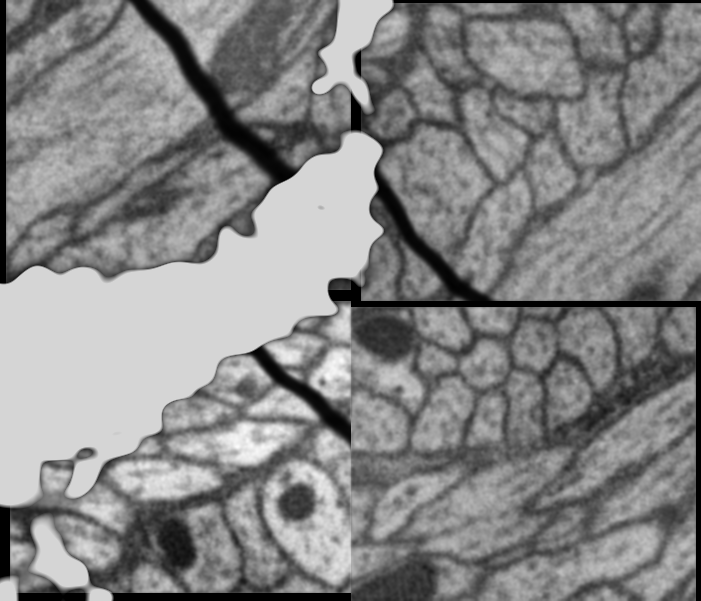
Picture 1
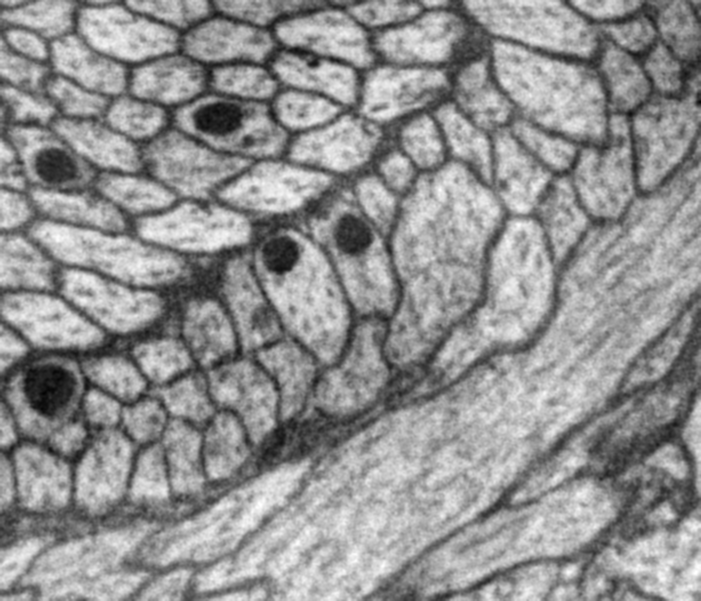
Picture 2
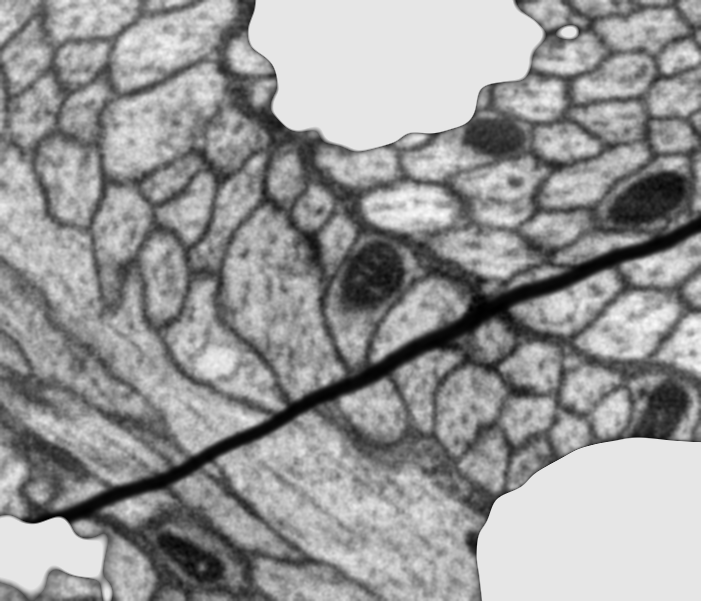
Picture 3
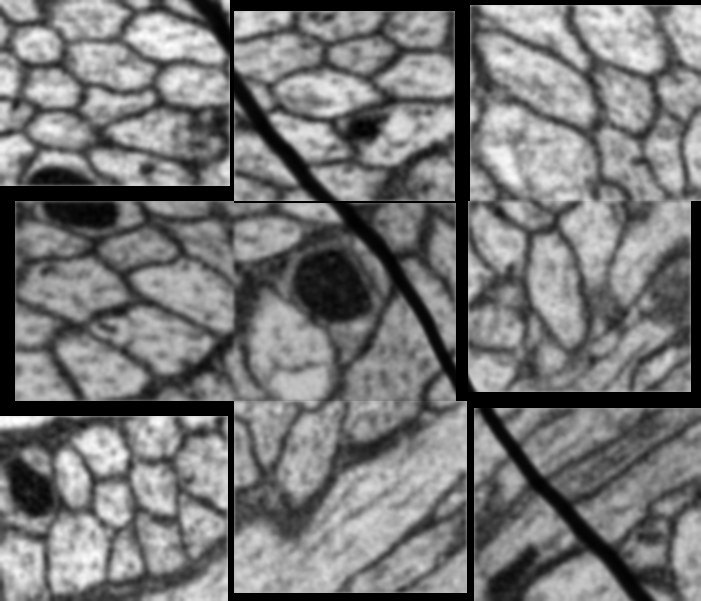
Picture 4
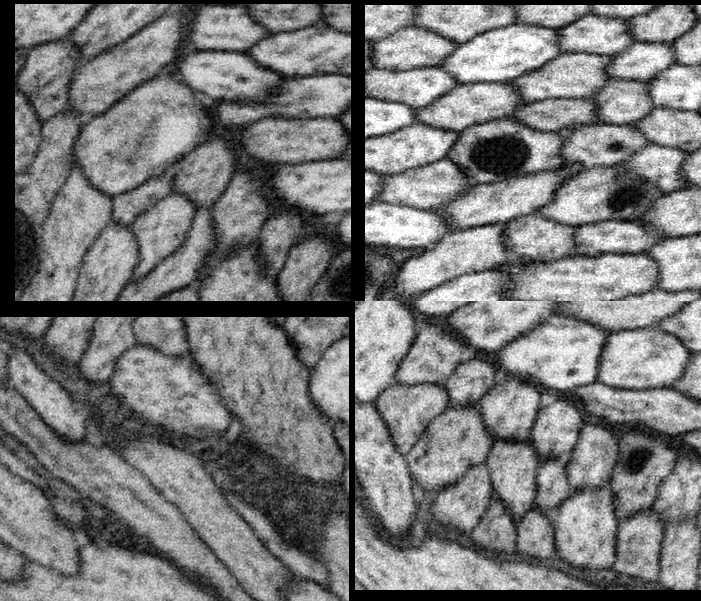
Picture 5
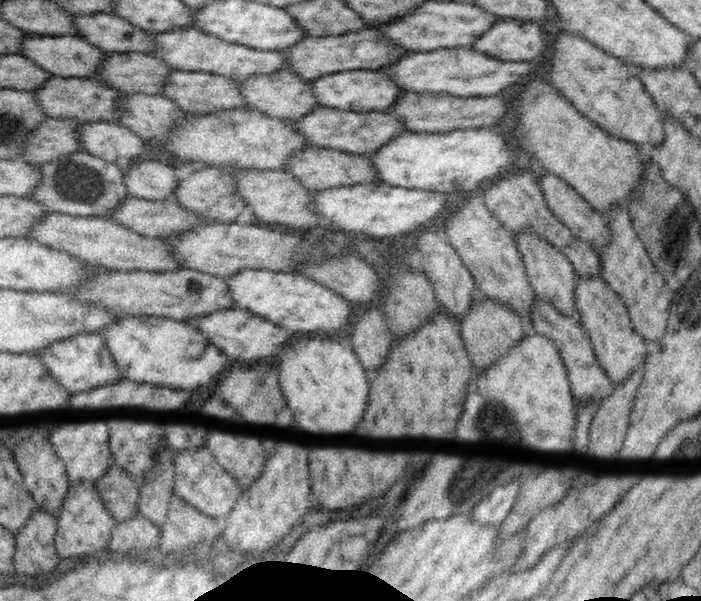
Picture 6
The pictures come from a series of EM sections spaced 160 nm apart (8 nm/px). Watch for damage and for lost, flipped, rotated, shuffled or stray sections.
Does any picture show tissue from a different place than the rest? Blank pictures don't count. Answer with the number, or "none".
none

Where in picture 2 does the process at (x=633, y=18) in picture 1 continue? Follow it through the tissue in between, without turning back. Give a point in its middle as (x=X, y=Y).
(x=664, y=69)

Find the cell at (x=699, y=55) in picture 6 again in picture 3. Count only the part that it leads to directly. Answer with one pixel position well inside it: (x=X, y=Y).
(x=28, y=55)

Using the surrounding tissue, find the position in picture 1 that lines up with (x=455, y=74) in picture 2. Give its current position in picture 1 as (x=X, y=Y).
(x=448, y=63)

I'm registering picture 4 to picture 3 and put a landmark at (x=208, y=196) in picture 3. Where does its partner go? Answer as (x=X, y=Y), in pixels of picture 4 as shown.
(x=448, y=212)

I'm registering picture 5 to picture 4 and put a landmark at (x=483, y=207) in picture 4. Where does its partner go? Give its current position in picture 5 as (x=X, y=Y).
(x=196, y=176)

